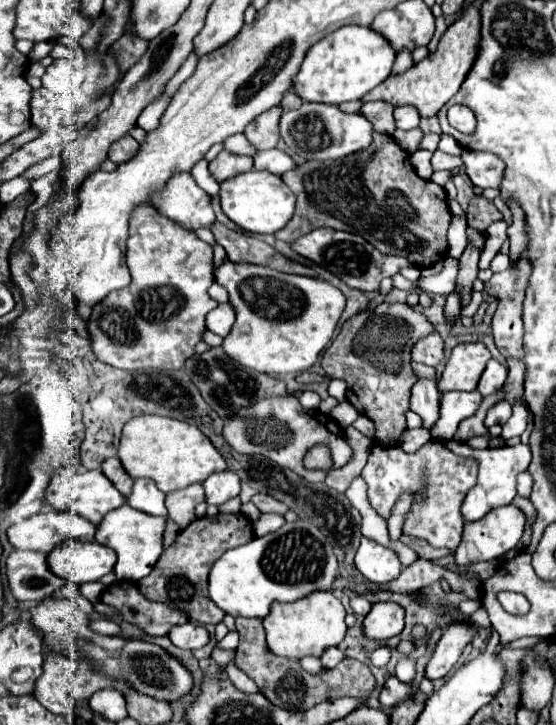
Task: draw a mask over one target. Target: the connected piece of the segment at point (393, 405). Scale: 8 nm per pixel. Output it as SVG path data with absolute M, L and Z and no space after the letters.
M382 303L374 311L364 311L348 319L322 355L326 375L346 381L346 399L360 415L374 421L374 441L378 445L396 445L398 437L406 431L410 387L418 379L410 367L410 347L430 331L434 327L420 311L404 303Z

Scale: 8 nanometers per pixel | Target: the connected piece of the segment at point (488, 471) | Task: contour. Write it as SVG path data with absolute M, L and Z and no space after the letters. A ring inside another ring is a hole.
M446 441L446 447L454 451L460 457L472 457L478 461L478 481L476 485L468 491L464 503L462 503L462 515L464 521L476 521L482 519L490 509L510 505L512 499L516 497L516 485L518 485L518 475L528 469L530 463L530 449L524 443L518 443L514 447L488 447L488 449L470 449L466 443L460 441Z

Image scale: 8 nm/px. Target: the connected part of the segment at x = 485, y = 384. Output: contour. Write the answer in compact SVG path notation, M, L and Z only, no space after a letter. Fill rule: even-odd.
M490 359L488 365L486 365L486 369L484 369L484 373L482 373L482 377L480 377L480 383L478 383L478 391L480 391L480 395L486 397L486 395L494 393L496 389L500 389L500 387L504 385L506 377L508 377L506 367L500 365L498 361Z

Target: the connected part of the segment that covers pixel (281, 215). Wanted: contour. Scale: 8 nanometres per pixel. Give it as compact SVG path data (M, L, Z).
M254 169L250 173L240 173L240 175L220 183L220 205L222 205L222 211L226 213L226 217L230 221L234 221L244 231L248 231L248 233L276 233L292 219L296 197L282 183L280 177L276 177L268 171Z

